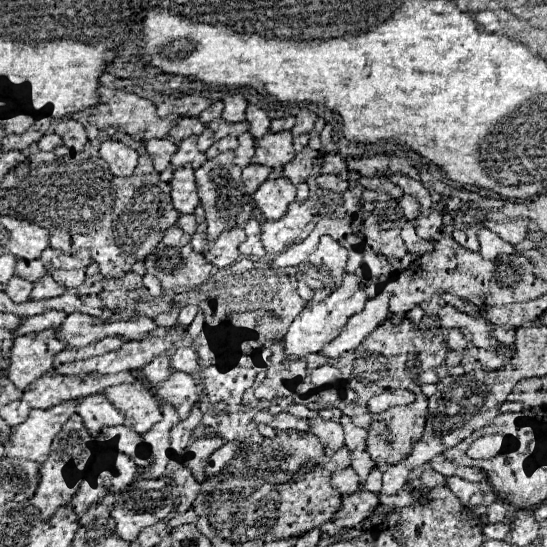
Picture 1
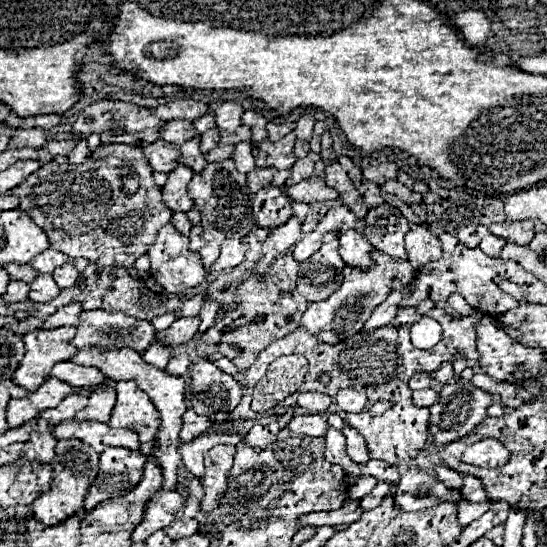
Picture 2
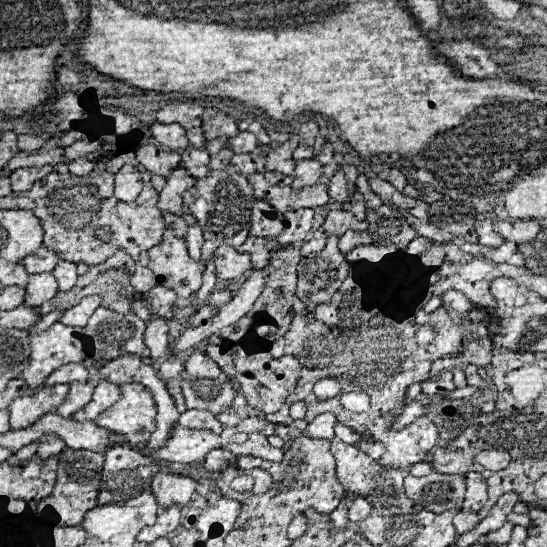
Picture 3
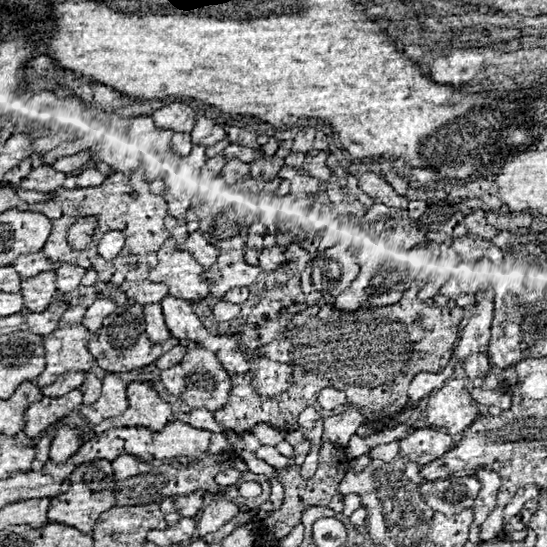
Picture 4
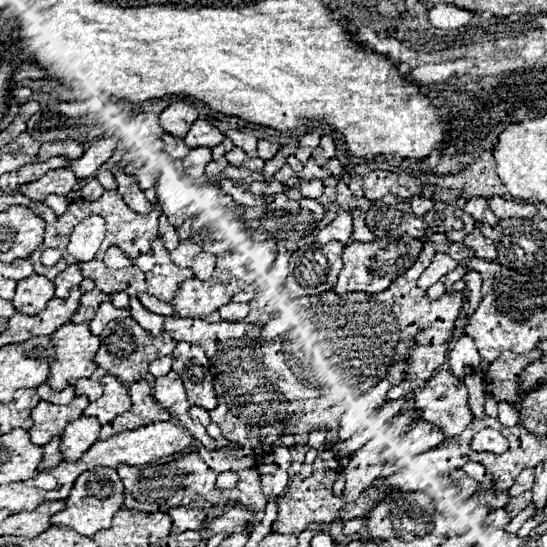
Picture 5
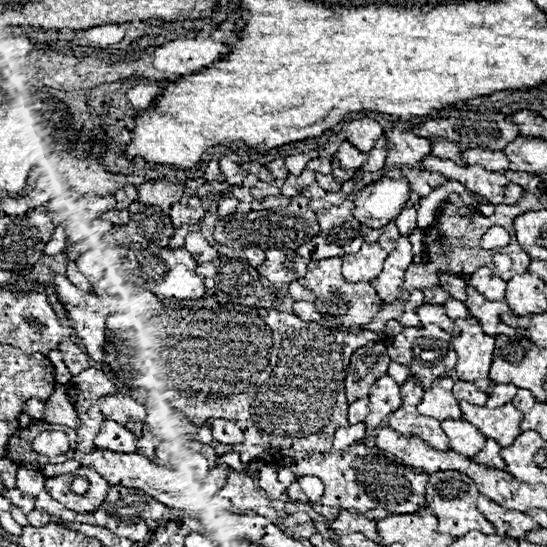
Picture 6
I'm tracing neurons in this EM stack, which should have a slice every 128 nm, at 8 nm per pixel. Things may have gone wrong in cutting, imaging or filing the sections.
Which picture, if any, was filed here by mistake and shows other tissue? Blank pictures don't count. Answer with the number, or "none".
none

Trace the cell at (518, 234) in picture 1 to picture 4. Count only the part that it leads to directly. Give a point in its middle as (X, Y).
(501, 222)

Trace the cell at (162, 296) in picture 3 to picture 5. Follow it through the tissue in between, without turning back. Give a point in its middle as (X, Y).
(276, 381)

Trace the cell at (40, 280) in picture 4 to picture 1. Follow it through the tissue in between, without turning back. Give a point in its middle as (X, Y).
(46, 288)

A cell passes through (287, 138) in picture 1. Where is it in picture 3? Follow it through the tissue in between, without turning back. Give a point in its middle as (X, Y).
(281, 160)

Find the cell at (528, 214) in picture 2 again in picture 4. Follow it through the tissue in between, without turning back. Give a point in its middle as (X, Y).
(542, 181)

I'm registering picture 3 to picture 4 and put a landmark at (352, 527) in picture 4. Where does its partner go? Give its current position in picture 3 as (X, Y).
(346, 525)

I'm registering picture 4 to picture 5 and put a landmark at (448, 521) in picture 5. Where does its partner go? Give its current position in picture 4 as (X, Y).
(447, 520)

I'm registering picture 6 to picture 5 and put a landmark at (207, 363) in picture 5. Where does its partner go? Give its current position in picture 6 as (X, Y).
(347, 365)

